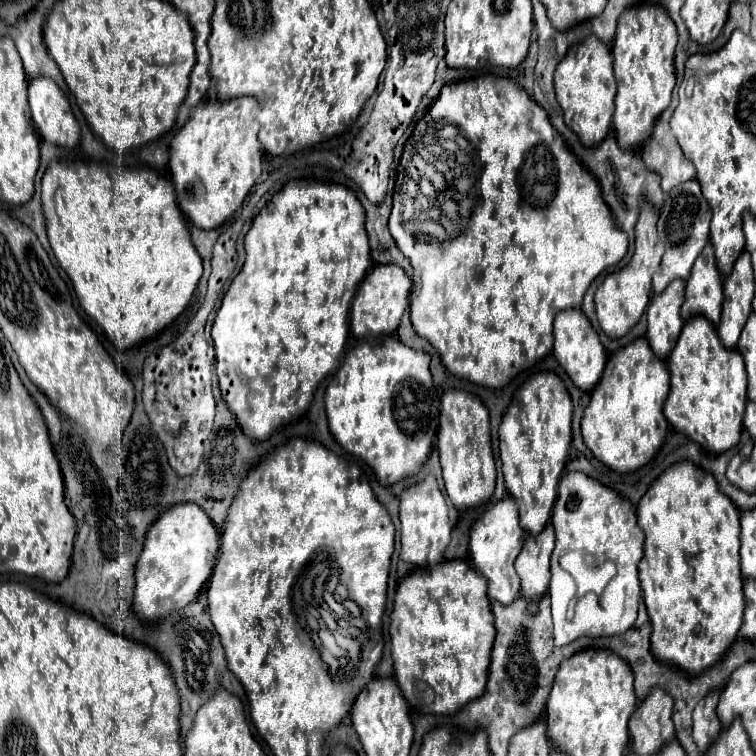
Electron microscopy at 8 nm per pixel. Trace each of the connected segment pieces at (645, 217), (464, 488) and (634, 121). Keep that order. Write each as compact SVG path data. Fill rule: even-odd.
M642 203L642 215L636 225L636 253L632 261L624 269L610 273L596 289L594 301L596 301L598 321L602 331L612 339L624 337L640 321L650 301L652 275L658 271L660 259L662 259L662 245L658 245L658 233L656 233L656 217L658 217L658 211L652 209L652 205Z
M446 391L442 395L438 451L446 493L458 511L478 507L492 499L496 487L496 465L492 455L488 409L480 397L466 391Z
M660 5L632 7L622 13L618 21L616 39L612 45L614 77L618 81L614 131L622 149L640 149L652 135L660 113L670 105L674 75L674 49L678 43L678 29L666 9Z

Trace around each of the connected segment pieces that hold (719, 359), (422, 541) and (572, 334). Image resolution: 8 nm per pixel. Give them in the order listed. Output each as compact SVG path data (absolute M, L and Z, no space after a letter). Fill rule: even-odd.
M706 317L690 319L668 357L672 389L664 405L668 423L710 453L732 449L740 441L746 409L746 365L738 351L724 349Z
M428 475L424 481L408 487L400 495L400 523L402 523L402 551L400 559L418 565L418 567L434 567L442 561L444 549L450 543L450 517L446 499L438 487L434 475Z
M566 309L556 313L554 317L554 357L556 361L564 367L564 371L570 375L570 379L574 381L576 387L580 387L582 391L592 391L592 387L596 387L596 383L602 377L604 365L608 361L608 355L598 339L598 333L594 331L594 327L590 325L590 321L586 319L586 315L580 309Z

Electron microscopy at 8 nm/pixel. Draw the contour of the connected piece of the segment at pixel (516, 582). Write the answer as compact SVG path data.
M502 499L478 519L470 531L470 555L474 569L488 581L488 597L500 603L512 603L520 595L520 579L514 561L522 549L524 529L518 525L518 506L512 499Z

